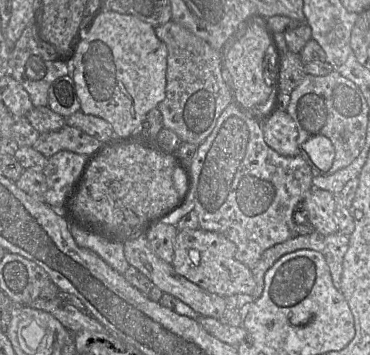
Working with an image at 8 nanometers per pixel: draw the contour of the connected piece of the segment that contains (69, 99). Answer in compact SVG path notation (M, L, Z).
M71 74L58 78L49 88L48 106L52 111L67 118L81 110Z

